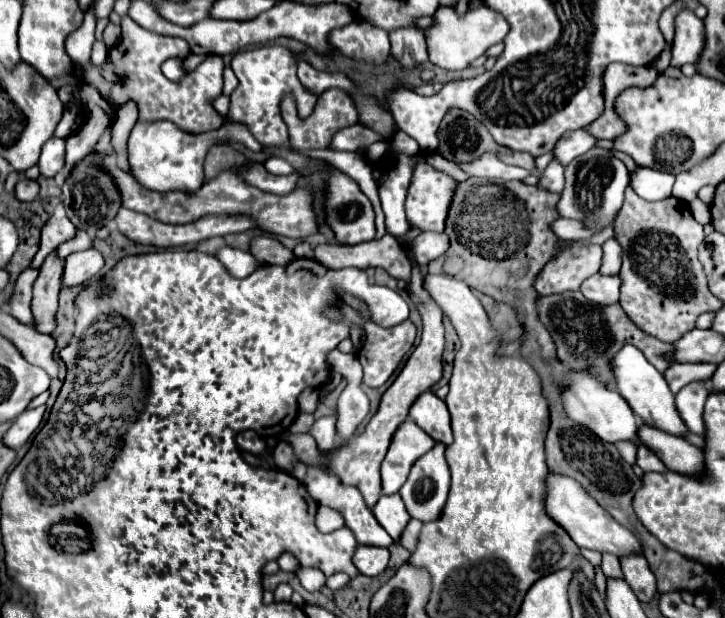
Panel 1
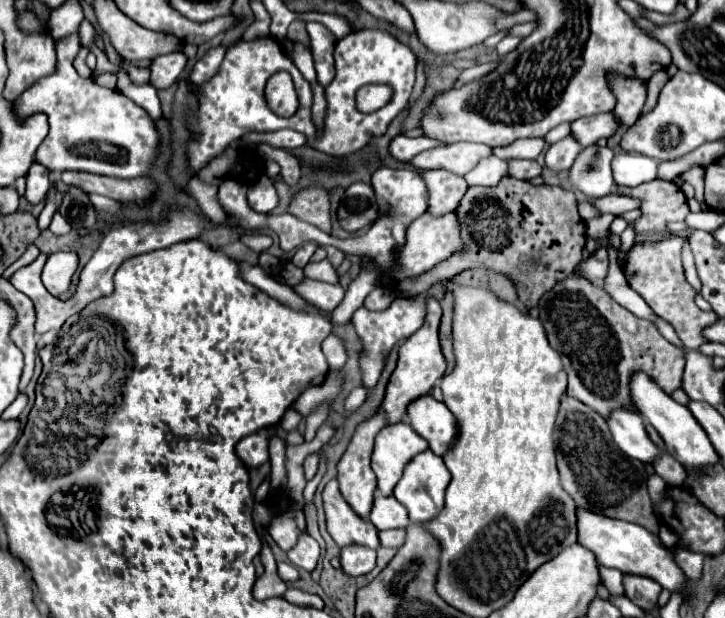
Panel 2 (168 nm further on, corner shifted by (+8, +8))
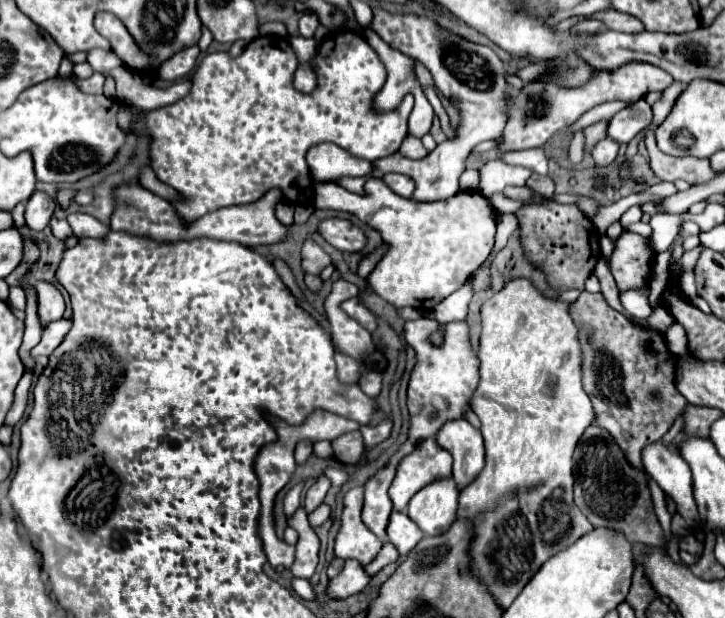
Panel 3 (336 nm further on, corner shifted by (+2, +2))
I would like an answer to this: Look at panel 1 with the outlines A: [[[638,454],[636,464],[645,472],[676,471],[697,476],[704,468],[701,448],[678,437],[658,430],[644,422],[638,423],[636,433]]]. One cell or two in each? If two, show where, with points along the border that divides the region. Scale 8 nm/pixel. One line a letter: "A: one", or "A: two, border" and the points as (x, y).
A: two, border (639, 445), (644, 444), (647, 446), (667, 469)

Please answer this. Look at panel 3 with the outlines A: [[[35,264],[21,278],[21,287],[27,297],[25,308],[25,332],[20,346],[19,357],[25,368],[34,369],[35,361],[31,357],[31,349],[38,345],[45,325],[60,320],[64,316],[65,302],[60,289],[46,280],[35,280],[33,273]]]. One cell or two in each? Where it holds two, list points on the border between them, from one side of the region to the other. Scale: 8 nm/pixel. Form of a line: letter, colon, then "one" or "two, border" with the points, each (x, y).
A: two, border (34, 279), (31, 283), (37, 294), (38, 319), (44, 326)

